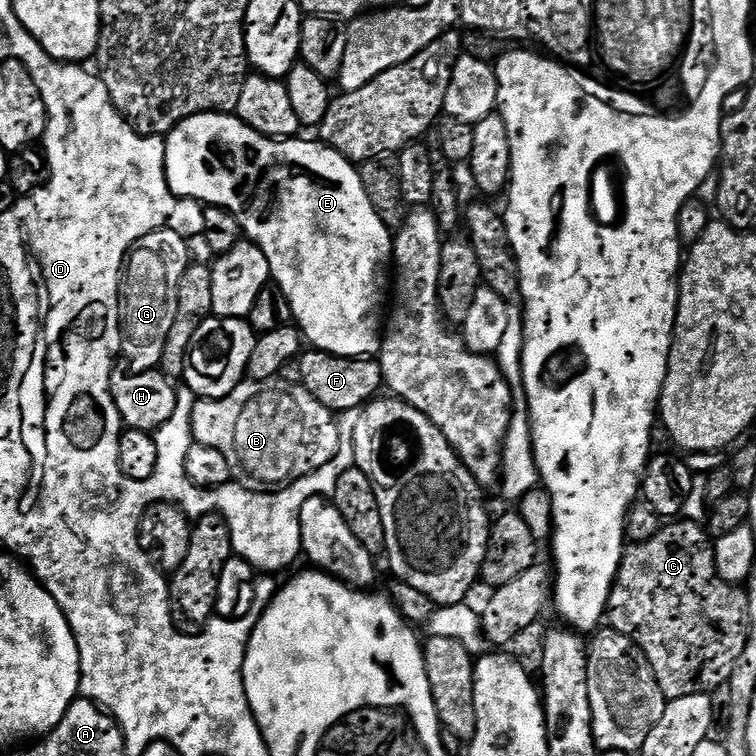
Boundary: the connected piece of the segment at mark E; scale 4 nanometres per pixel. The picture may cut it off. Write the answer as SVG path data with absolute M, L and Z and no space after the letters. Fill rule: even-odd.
M203 112L197 116L191 116L183 120L176 129L168 133L164 141L164 169L170 190L175 196L185 200L199 200L205 206L224 208L240 224L241 233L252 243L257 244L266 254L266 262L270 262L272 280L275 287L282 290L286 302L290 302L290 310L295 327L302 333L303 339L308 340L313 349L329 352L335 356L355 356L357 358L372 358L380 351L382 339L382 312L380 307L385 307L386 296L380 293L380 283L384 280L384 271L389 271L392 259L392 245L394 243L393 229L388 229L385 217L370 202L370 194L366 194L366 186L360 177L359 167L353 161L338 150L329 148L323 142L315 139L289 138L286 140L274 140L270 136L258 134L250 126L240 121L240 117L226 112Z

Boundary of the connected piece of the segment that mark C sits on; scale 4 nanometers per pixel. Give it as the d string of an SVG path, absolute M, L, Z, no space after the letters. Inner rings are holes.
M683 518L665 523L654 538L625 547L612 593L608 595L607 623L616 632L628 636L639 648L665 701L703 692L711 694L725 687L730 674L734 674L734 662L738 662L742 646L746 646L748 593L743 587L727 584L716 573L713 547L713 541L699 523Z

